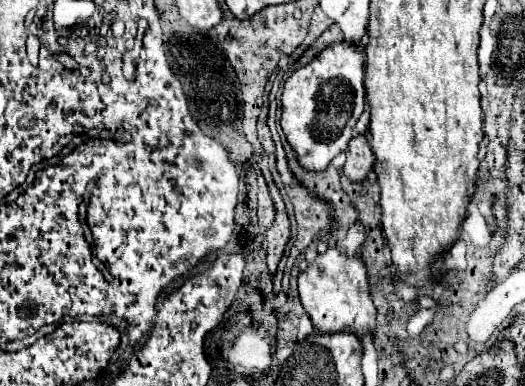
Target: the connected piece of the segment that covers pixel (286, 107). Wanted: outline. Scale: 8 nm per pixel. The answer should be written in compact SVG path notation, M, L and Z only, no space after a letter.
M332 43L322 49L308 65L300 67L284 83L282 91L282 131L298 155L302 167L324 171L326 165L342 151L356 121L364 111L364 47L362 43Z

